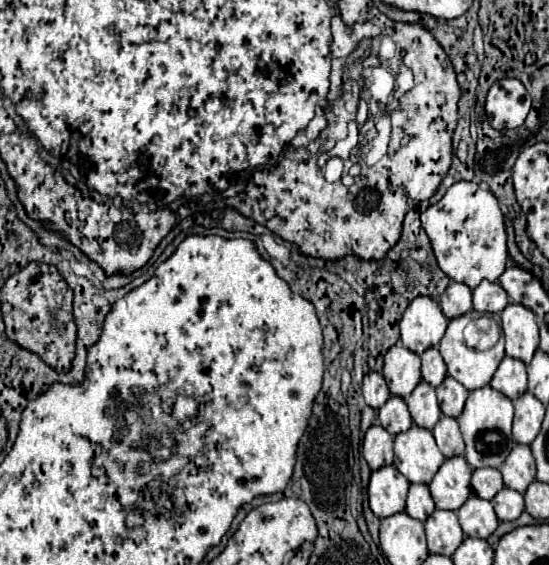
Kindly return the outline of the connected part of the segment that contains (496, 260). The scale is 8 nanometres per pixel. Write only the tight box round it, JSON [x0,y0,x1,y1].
[421,182,509,290]

